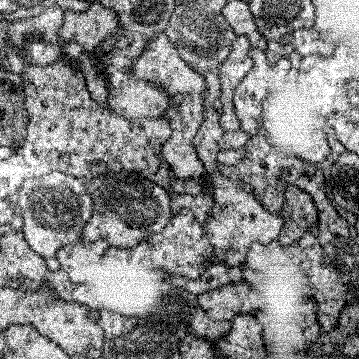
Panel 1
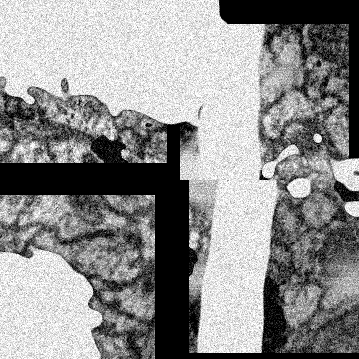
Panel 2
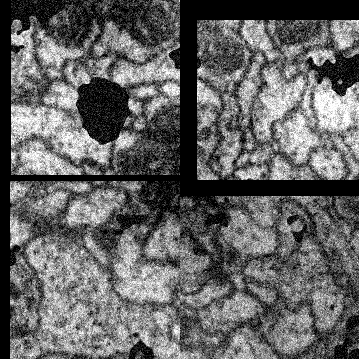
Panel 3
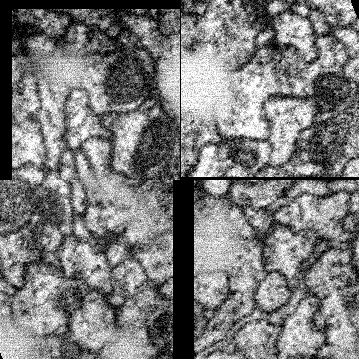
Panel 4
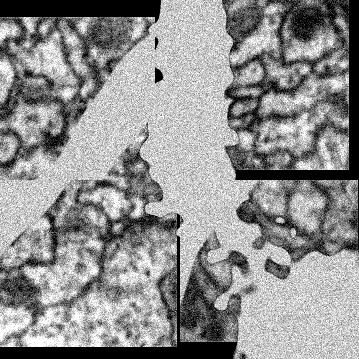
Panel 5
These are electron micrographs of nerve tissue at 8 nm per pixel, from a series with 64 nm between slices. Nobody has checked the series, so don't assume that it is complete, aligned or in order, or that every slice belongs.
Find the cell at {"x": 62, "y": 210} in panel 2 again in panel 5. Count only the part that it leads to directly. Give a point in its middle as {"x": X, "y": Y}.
{"x": 246, "y": 31}

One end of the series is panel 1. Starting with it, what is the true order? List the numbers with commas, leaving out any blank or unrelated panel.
1, 3, 4, 5, 2

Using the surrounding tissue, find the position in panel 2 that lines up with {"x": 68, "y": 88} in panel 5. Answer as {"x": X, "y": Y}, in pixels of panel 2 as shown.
{"x": 273, "y": 130}

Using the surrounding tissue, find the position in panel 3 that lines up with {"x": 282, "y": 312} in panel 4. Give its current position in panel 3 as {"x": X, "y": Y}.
{"x": 352, "y": 162}

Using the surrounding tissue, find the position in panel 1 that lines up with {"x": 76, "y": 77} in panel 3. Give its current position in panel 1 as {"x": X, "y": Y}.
{"x": 66, "y": 262}

